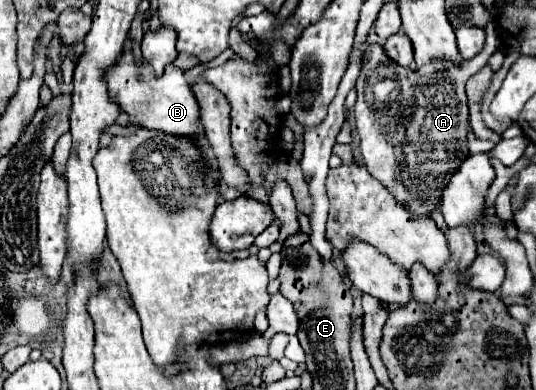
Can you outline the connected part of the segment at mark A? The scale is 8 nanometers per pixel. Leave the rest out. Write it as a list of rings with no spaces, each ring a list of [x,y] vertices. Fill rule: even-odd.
[[[490,21],[486,25],[486,47],[478,57],[462,65],[450,61],[428,63],[420,71],[394,65],[378,45],[366,43],[366,59],[356,83],[358,101],[354,105],[364,167],[368,167],[370,175],[388,187],[400,203],[406,203],[414,215],[430,215],[434,207],[440,209],[440,193],[442,187],[446,187],[446,179],[450,179],[456,167],[468,157],[468,101],[464,85],[468,77],[488,63],[500,41],[500,29],[496,21]],[[370,49],[374,49],[374,59],[370,59]],[[374,67],[384,67],[382,85],[366,83],[370,75],[376,77]]]

